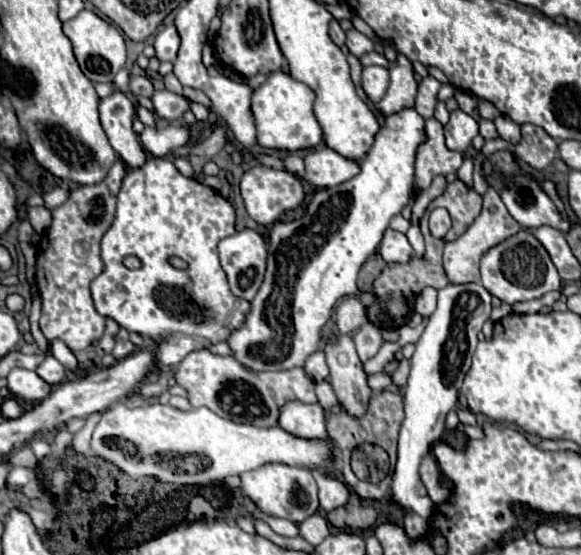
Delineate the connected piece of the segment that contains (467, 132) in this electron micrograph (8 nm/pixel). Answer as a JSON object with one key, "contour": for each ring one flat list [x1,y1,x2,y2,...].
{"contour":[[463,110,451,112,451,120,445,126,445,140,451,150,465,152,477,134,479,134,479,122,471,114]]}

